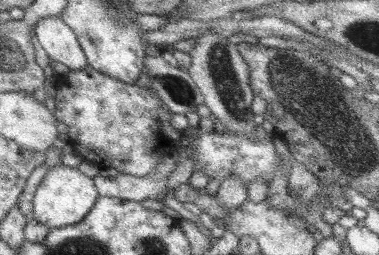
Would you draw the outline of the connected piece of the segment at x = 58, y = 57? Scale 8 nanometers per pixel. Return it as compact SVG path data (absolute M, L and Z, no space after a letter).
M59 16L38 21L34 25L34 36L50 59L68 66L70 70L80 70L87 65L75 33Z

